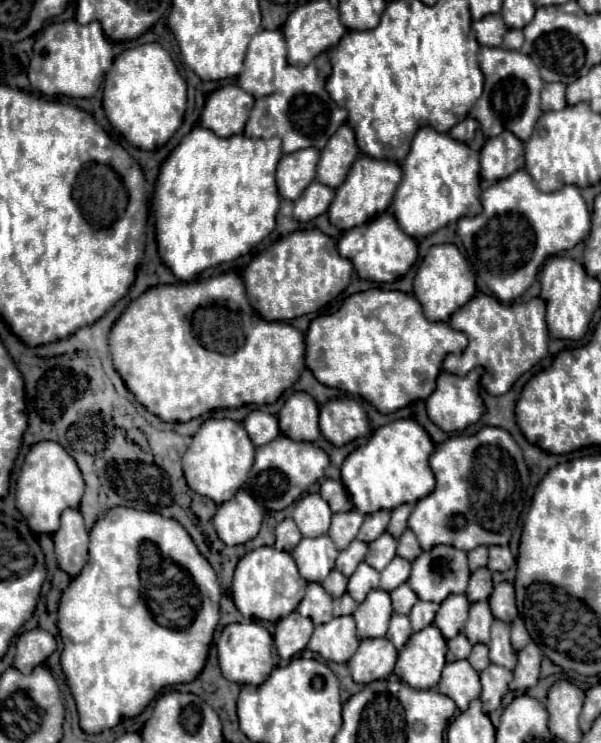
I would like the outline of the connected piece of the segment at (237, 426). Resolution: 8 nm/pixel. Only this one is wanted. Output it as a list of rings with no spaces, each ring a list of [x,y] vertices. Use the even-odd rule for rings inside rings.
[[[207,419],[193,435],[189,449],[183,455],[185,481],[195,493],[209,497],[217,505],[221,505],[229,501],[247,481],[253,465],[253,455],[255,445],[251,443],[241,423],[231,419]]]

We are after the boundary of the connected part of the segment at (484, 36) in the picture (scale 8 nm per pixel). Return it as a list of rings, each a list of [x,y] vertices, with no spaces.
[[[487,15],[485,19],[479,19],[473,23],[473,33],[475,33],[479,45],[499,47],[503,41],[503,35],[507,33],[507,27],[505,27],[501,15]]]

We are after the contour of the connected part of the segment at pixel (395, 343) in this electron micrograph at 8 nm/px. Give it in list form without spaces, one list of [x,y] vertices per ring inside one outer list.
[[[369,289],[347,297],[339,311],[313,319],[306,334],[305,361],[315,379],[323,385],[363,397],[379,413],[393,413],[401,407],[407,407],[415,399],[427,399],[437,387],[435,381],[441,373],[445,355],[459,355],[467,347],[467,337],[463,333],[453,331],[447,323],[427,321],[413,295],[383,289]]]

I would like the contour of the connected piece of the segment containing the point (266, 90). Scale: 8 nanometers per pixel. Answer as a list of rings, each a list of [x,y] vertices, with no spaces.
[[[261,29],[259,33],[255,33],[249,41],[249,49],[245,55],[245,63],[243,63],[243,73],[239,75],[239,85],[249,91],[255,99],[271,95],[275,91],[275,75],[287,65],[287,45],[285,45],[285,37],[281,35],[281,31],[267,31]]]

